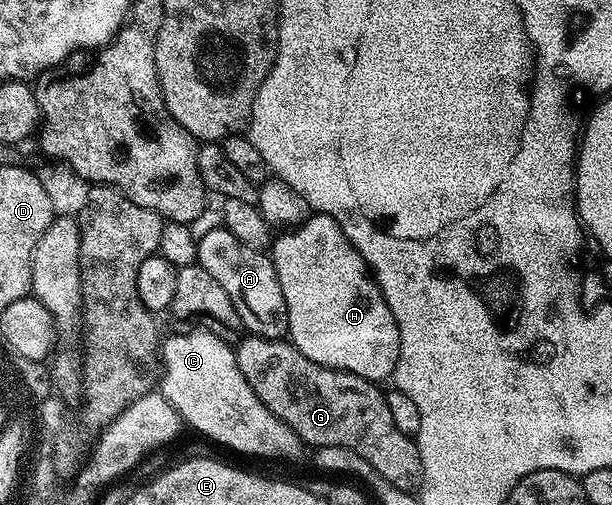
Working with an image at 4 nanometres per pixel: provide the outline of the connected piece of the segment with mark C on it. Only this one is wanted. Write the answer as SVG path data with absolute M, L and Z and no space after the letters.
M197 330L201 332L181 332L178 336L169 336L160 341L159 344L159 391L167 402L171 402L171 406L181 415L182 421L186 425L189 424L197 432L202 432L209 440L214 440L217 444L222 444L225 448L230 448L233 452L242 452L245 456L293 456L297 450L302 449L301 439L290 430L290 428L279 418L275 418L267 406L263 406L263 402L259 402L259 398L251 390L251 386L247 386L247 382L243 378L243 374L237 365L237 353L234 345L230 341L219 338L215 334L211 334L207 330Z

